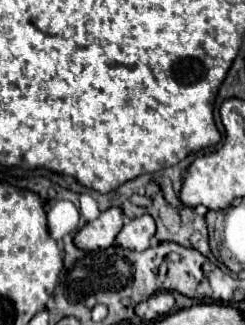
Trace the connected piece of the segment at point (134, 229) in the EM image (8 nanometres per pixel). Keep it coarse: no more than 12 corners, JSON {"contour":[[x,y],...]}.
{"contour":[[150,214],[124,224],[116,244],[146,250],[156,232]]}

